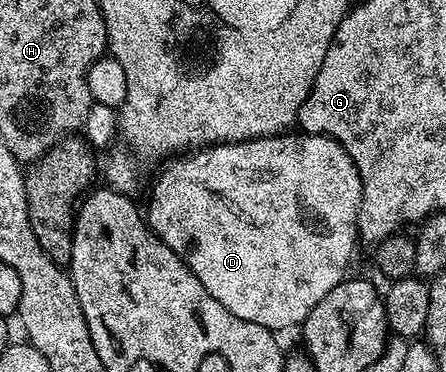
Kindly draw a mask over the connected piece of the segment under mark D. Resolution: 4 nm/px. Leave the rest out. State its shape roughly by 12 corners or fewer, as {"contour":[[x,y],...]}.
{"contour":[[326,135],[171,158],[148,226],[236,317],[347,278],[362,182]]}

